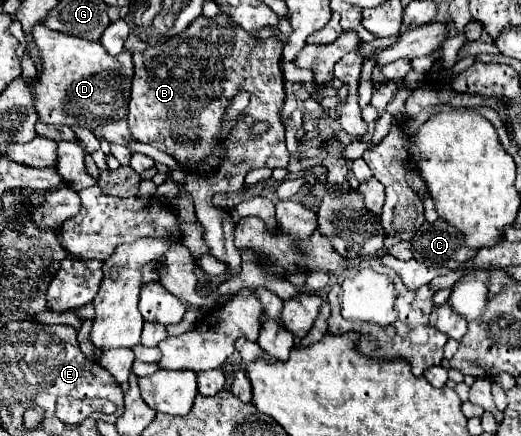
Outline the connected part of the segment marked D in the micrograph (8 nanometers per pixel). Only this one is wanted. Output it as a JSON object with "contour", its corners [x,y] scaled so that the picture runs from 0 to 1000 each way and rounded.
{"contour":[[[86,57],[63,62],[63,85],[86,140],[75,186],[60,190],[79,278],[90,287],[152,287],[182,300],[202,282],[240,273],[255,181],[251,117],[240,112],[228,126],[209,126],[190,94],[98,71]]]}

